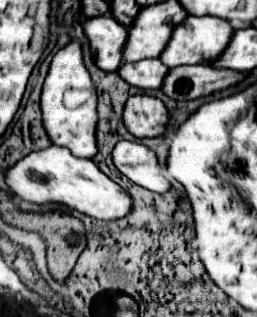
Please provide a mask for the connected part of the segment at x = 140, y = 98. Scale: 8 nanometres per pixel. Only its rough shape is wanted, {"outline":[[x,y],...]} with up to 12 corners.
{"outline":[[128,98],[124,122],[136,138],[156,138],[170,116],[162,100]]}

